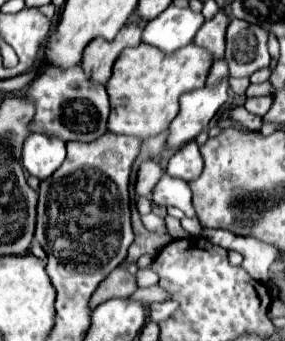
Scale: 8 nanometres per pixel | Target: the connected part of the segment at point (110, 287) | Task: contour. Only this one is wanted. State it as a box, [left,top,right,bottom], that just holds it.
[91,268,137,310]

